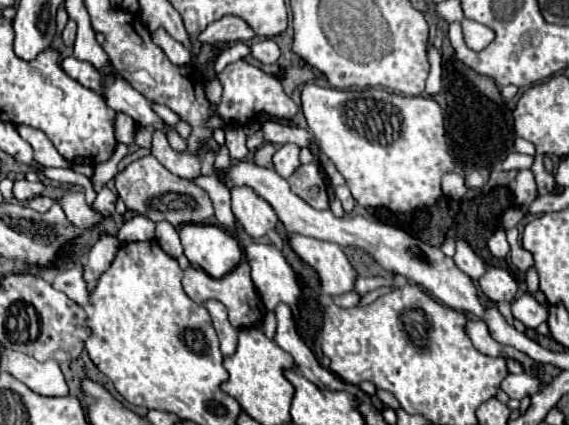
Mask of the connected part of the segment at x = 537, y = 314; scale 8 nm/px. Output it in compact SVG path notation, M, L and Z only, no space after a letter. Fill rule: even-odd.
M523 294L521 298L511 302L511 312L517 320L521 320L527 328L537 328L541 322L549 318L549 310L545 304L537 302L531 294Z

